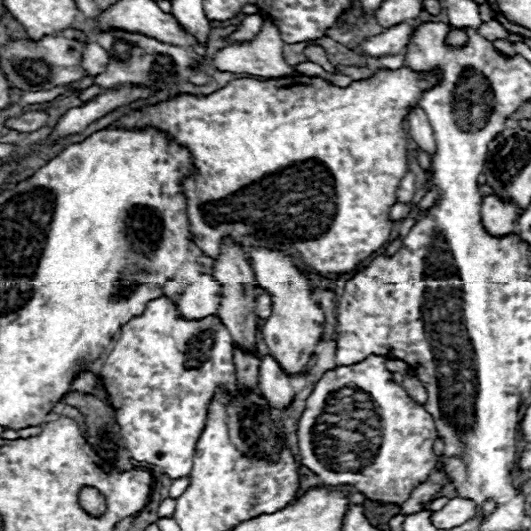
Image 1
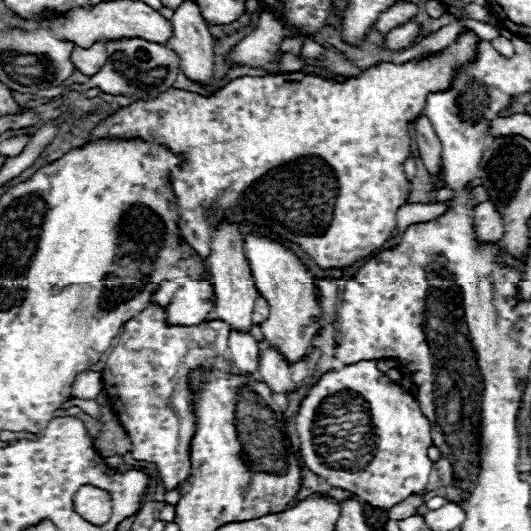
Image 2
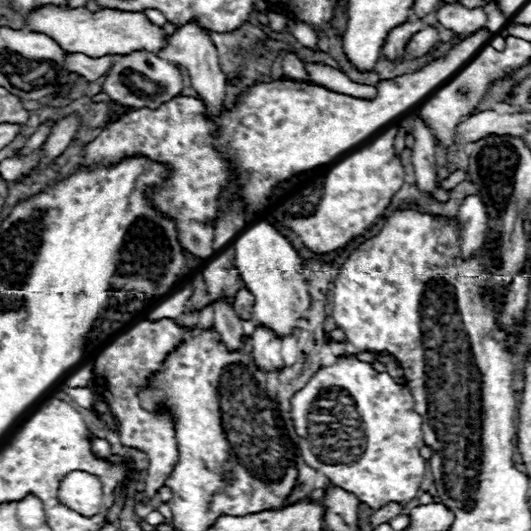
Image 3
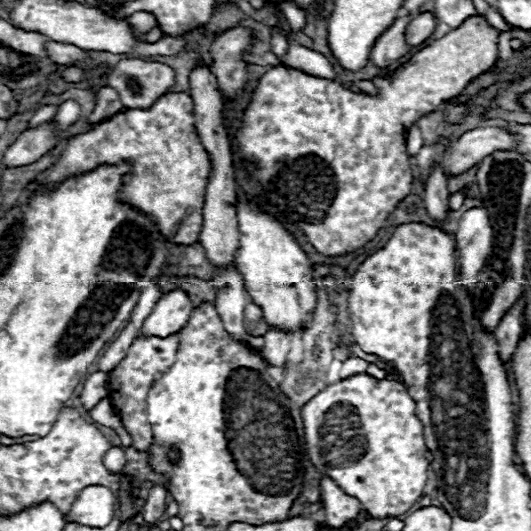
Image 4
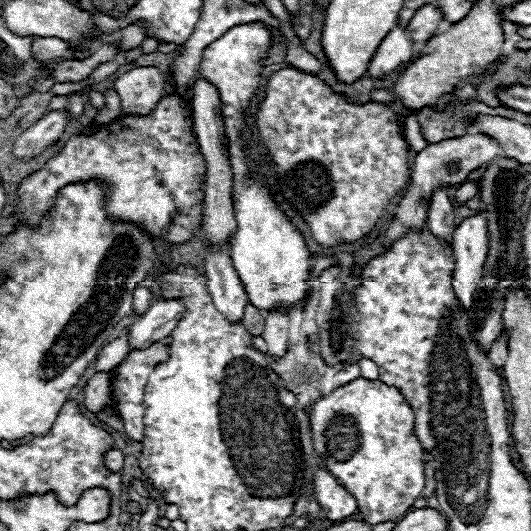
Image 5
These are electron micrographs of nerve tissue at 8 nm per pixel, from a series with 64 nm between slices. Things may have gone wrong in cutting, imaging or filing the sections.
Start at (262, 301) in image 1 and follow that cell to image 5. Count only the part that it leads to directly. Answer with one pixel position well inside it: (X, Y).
(253, 320)

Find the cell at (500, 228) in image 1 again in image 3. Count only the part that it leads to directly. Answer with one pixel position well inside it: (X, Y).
(474, 218)

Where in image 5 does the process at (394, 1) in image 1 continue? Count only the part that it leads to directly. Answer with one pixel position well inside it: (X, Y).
(396, 49)

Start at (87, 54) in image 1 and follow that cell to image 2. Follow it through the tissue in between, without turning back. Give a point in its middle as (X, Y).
(88, 60)

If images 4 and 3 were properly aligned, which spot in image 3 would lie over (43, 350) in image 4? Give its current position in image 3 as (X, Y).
(55, 363)

